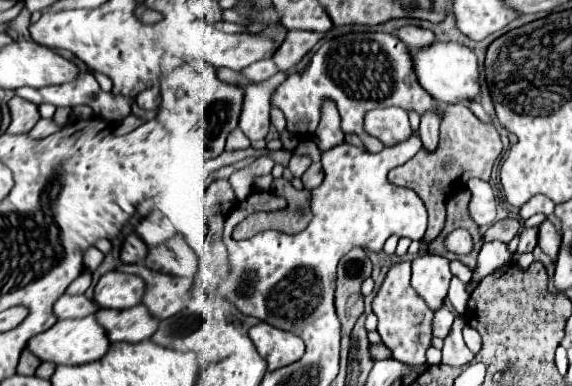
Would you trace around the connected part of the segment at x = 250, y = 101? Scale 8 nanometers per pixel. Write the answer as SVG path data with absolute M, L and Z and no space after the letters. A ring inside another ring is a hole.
M279 71L271 79L263 83L255 83L245 87L245 101L239 119L239 129L251 139L265 139L269 133L269 99L279 83L287 79L289 73Z

